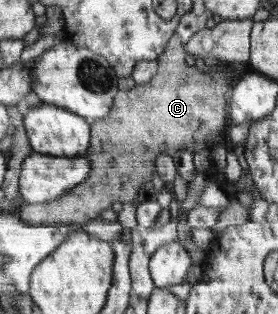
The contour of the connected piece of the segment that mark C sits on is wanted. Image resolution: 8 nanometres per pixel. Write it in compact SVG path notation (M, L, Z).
M175 33L167 43L165 51L157 59L158 69L154 78L147 83L136 85L130 91L119 91L111 114L92 123L92 141L87 153L89 161L93 163L89 179L57 200L43 204L23 204L19 208L19 213L27 225L85 227L89 221L98 219L103 210L112 210L118 201L122 204L134 202L139 187L153 179L157 171L155 159L159 155L165 153L173 157L180 150L204 150L211 137L215 136L215 140L220 138L230 116L230 113L227 113L227 107L230 107L227 93L232 91L233 83L237 82L239 71L233 65L226 65L227 63L223 62L210 69L210 73L205 73L200 71L199 67L189 67L189 63L185 62L185 54L185 45L180 35Z

